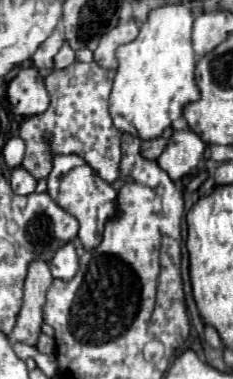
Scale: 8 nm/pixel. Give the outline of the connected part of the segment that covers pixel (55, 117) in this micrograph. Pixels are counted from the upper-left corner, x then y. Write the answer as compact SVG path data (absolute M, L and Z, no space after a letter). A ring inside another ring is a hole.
M75 61L65 69L53 69L45 77L45 87L51 103L45 113L27 117L21 125L21 139L25 141L25 157L21 167L35 179L45 179L51 171L51 159L55 155L75 153L107 183L119 177L121 159L121 133L113 127L109 117L109 93L113 85L115 69L103 69L95 61ZM51 135L51 141L45 139Z

